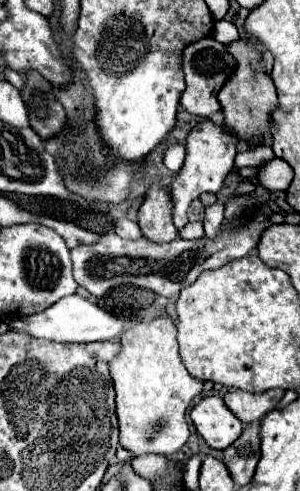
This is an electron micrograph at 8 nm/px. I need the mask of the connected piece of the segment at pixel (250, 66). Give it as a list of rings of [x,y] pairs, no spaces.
[[[238,39],[226,45],[226,51],[238,61],[234,73],[218,93],[218,101],[222,105],[224,123],[234,129],[236,137],[242,143],[254,145],[264,139],[264,135],[270,135],[270,111],[276,103],[276,89],[270,79],[270,75],[264,69],[262,63],[262,49],[250,41],[250,39]]]

